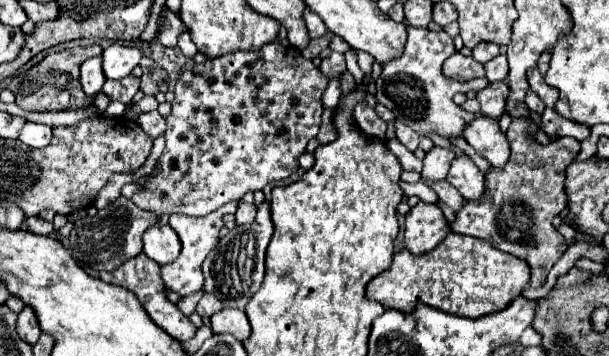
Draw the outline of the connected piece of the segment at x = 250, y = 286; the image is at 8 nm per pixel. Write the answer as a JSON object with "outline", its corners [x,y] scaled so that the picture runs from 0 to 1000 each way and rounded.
{"outline":[[[427,573],[427,596],[420,607],[420,618],[414,629],[401,629],[401,635],[384,635],[371,663],[361,669],[355,702],[348,702],[348,713],[342,713],[342,725],[332,742],[335,758],[335,820],[338,826],[351,826],[365,860],[371,865],[391,865],[401,871],[407,843],[420,826],[420,815],[430,803],[433,792],[433,719],[437,719],[437,697],[443,685],[450,635],[443,618],[443,573]]]}

